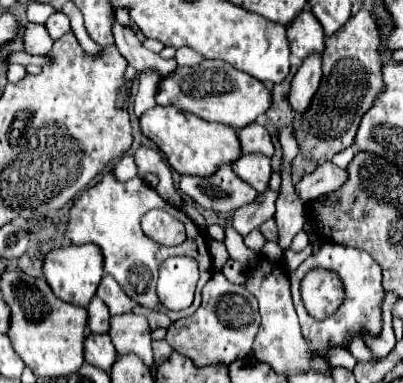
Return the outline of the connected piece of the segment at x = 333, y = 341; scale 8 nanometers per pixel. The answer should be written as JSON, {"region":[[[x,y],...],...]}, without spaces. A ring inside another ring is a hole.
{"region":[[[324,242],[324,246],[312,254],[310,258],[306,258],[298,270],[294,270],[290,274],[290,284],[292,284],[292,302],[296,308],[296,314],[300,318],[300,328],[304,334],[304,340],[308,342],[310,350],[318,356],[322,356],[324,360],[328,360],[328,348],[338,346],[338,348],[346,348],[348,342],[354,336],[362,336],[362,330],[368,332],[370,336],[378,336],[380,334],[380,326],[382,326],[382,300],[384,300],[384,288],[382,288],[382,270],[380,266],[372,260],[372,256],[368,256],[364,250],[356,250],[352,246],[340,246],[334,242]],[[310,268],[326,268],[326,270],[334,270],[346,288],[346,300],[340,306],[340,310],[332,316],[328,316],[322,322],[316,322],[304,308],[302,300],[298,298],[298,290],[300,290],[300,282],[304,278],[304,274]]]}

